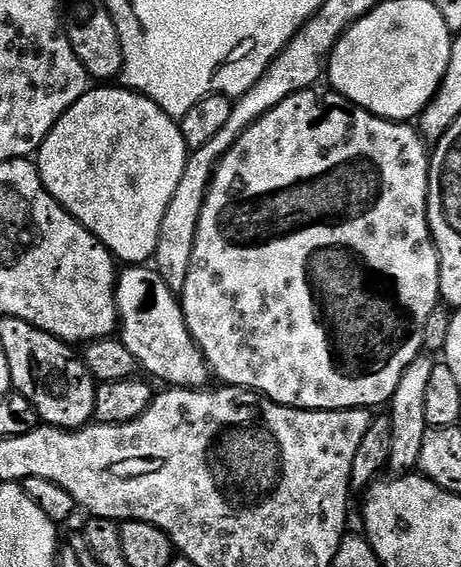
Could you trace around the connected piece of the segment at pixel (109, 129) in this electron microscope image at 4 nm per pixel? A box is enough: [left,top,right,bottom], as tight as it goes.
[35,85,190,265]

